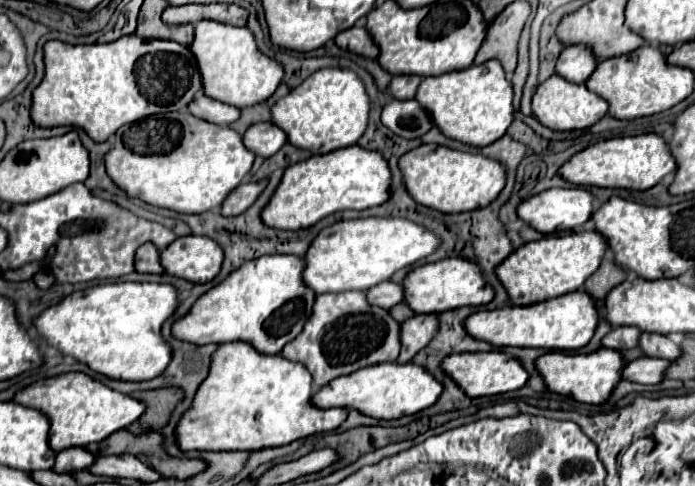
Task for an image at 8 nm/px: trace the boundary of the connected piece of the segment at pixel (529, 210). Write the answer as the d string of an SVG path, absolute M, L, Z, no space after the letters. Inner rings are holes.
M575 187L575 189L547 189L543 193L537 193L525 201L521 201L521 205L517 205L517 215L521 221L525 221L535 231L547 235L547 233L573 229L573 227L589 221L591 213L593 213L591 201L593 201L593 195L579 187Z

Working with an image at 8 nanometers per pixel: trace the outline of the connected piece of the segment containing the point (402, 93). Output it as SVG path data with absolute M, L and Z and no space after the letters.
M395 75L389 83L389 93L399 101L413 99L419 83L421 83L421 77L417 75Z

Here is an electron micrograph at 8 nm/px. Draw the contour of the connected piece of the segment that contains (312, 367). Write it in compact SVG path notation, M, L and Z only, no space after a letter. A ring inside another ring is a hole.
M363 291L323 293L315 297L313 313L303 331L289 341L279 355L303 363L313 377L313 391L317 391L335 377L349 375L375 363L395 361L401 351L397 327L399 323L385 309L367 303Z

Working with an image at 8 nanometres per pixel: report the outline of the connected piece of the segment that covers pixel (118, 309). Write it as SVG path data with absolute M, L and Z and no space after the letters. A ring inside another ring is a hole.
M105 283L93 285L83 291L73 291L57 305L45 309L33 319L37 333L61 351L61 355L71 355L79 363L85 363L91 371L101 373L111 379L121 381L147 381L155 379L169 365L169 347L161 339L163 321L177 309L177 291L171 285L159 283Z

